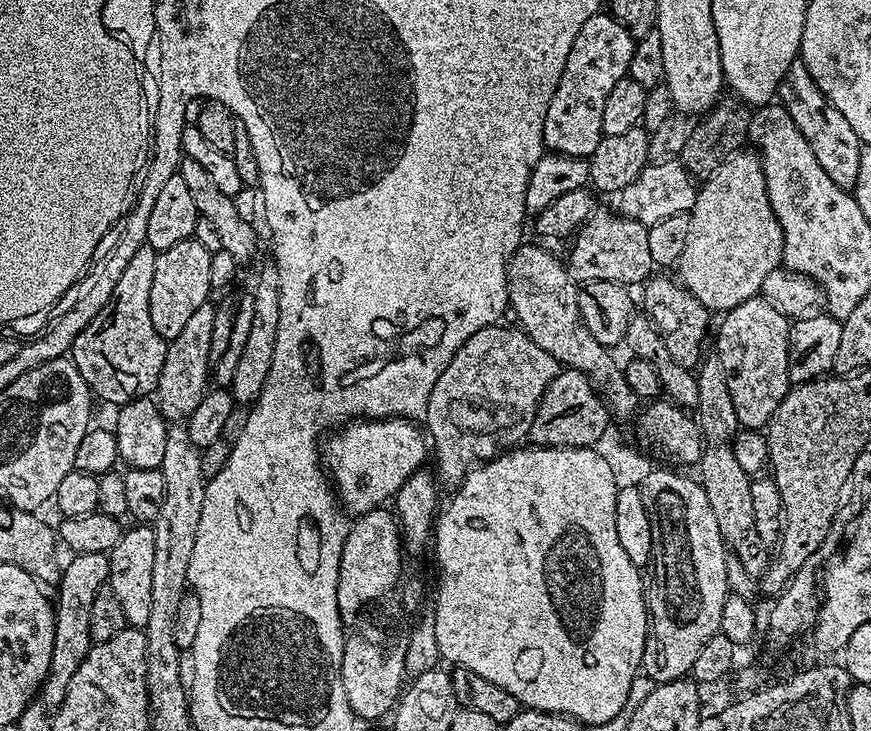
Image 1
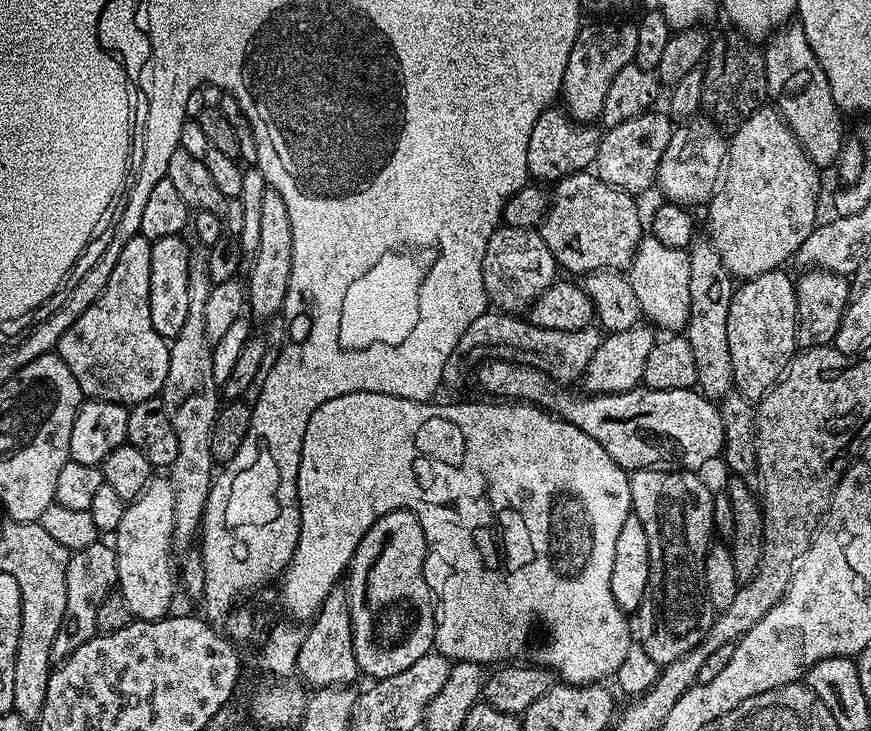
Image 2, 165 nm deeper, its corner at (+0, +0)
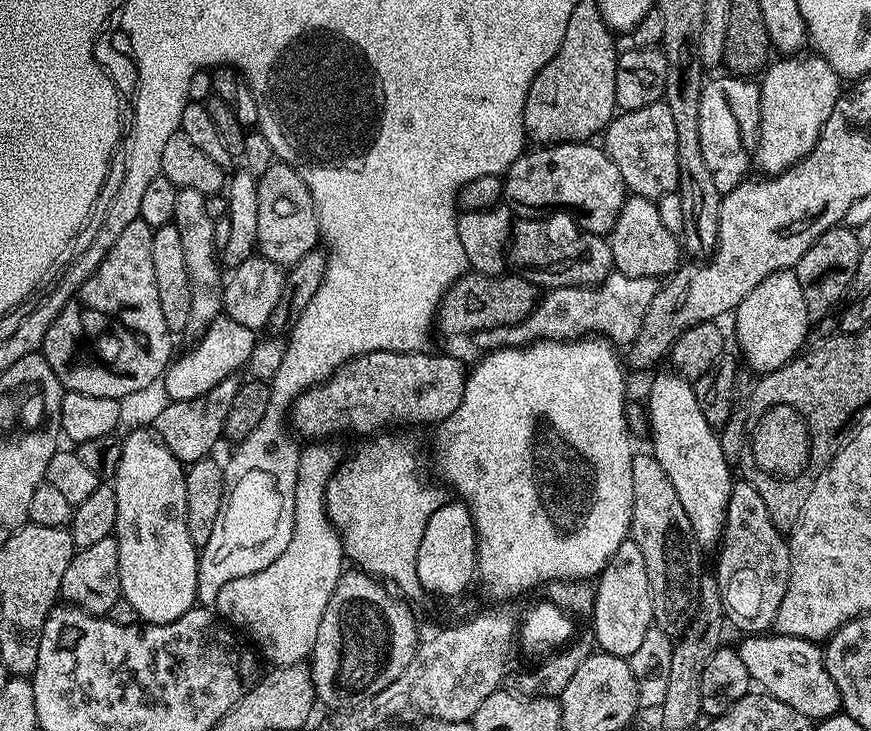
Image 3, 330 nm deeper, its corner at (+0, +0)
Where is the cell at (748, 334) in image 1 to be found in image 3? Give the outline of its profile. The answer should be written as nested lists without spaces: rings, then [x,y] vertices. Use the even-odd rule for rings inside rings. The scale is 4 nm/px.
[[[783,268],[781,272],[762,278],[762,282],[758,282],[758,286],[754,286],[754,290],[750,290],[750,294],[746,294],[746,298],[742,298],[740,305],[734,309],[735,316],[739,355],[742,360],[744,355],[745,362],[756,374],[778,370],[801,355],[810,321],[806,298],[802,298],[802,286],[793,269]]]

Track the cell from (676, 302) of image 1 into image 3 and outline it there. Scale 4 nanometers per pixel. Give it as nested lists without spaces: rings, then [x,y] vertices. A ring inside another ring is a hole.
[[[629,195],[616,219],[616,225],[610,233],[612,245],[612,263],[615,271],[627,276],[668,278],[681,267],[682,244],[677,233],[662,226],[662,217],[658,215],[655,203],[644,196]]]

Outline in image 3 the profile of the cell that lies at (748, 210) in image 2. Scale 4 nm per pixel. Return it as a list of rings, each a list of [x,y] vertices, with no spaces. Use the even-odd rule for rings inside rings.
[[[809,54],[805,60],[796,59],[800,58],[780,58],[777,64],[775,62],[769,63],[763,69],[758,80],[760,108],[758,111],[758,131],[755,133],[757,136],[756,148],[754,144],[754,160],[755,163],[756,160],[760,163],[760,168],[764,171],[761,173],[764,174],[786,172],[811,154],[826,126],[826,118],[830,118],[830,110],[834,110],[837,98],[842,95],[841,77],[836,75],[836,72],[822,57]]]

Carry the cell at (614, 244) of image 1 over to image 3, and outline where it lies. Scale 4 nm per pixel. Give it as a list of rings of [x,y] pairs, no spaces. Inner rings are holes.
[[[592,142],[579,144],[553,144],[540,146],[532,152],[525,151],[508,167],[504,180],[504,195],[509,205],[520,208],[552,208],[548,210],[567,210],[574,217],[583,231],[593,232],[595,236],[611,233],[616,225],[618,214],[626,199],[626,189],[622,182],[622,174],[618,174],[618,166],[604,151],[603,147]]]

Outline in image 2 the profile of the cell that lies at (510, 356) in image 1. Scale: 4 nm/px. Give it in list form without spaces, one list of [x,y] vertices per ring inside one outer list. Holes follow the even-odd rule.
[[[489,310],[474,318],[466,334],[462,334],[458,346],[454,346],[454,354],[450,354],[446,362],[443,383],[462,383],[468,371],[469,375],[474,366],[489,358],[526,358],[530,367],[545,372],[561,386],[571,385],[571,380],[579,381],[583,377],[590,358],[594,358],[594,350],[598,350],[602,343],[601,333],[595,327],[589,326],[582,330],[550,330],[539,328],[527,319],[520,319],[524,318],[517,318],[499,310]]]

